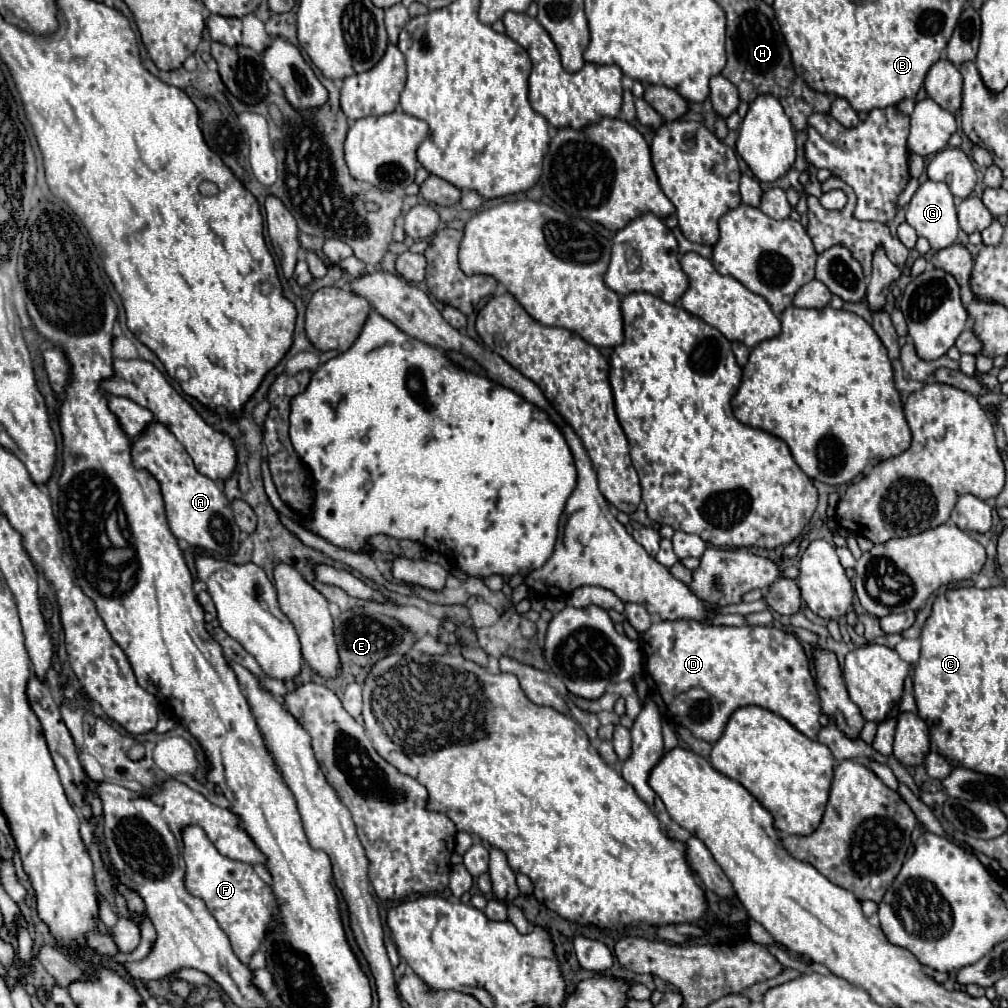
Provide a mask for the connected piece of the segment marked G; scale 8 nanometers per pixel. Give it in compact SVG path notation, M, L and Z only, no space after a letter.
M925 181L907 205L907 223L939 251L955 243L959 233L953 195L945 183Z

